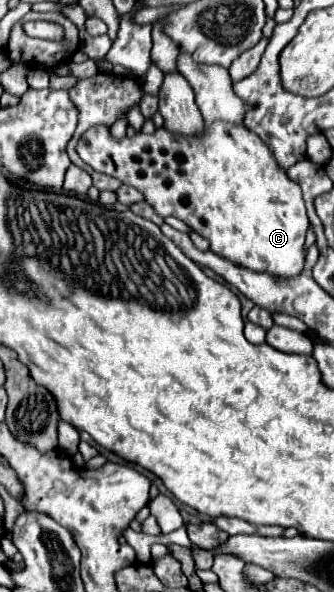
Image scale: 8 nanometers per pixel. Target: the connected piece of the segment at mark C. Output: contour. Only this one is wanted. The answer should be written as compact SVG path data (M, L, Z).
M213 121L197 135L173 133L167 127L157 127L151 135L135 133L133 137L115 139L105 125L87 129L77 141L79 157L99 173L107 173L125 185L143 193L145 201L161 215L175 215L193 231L205 237L211 251L231 259L253 271L267 271L277 277L293 277L303 273L303 243L309 229L301 187L293 183L285 169L273 157L271 147L245 125Z

